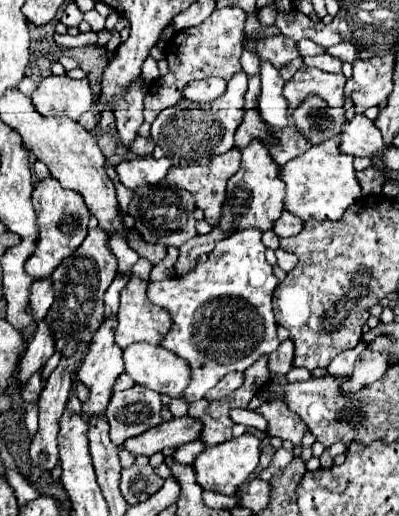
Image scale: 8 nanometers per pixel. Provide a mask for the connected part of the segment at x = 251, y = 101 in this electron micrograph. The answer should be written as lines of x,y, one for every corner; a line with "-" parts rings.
254,75
252,79
248,79
248,88
245,94
244,110
256,109
258,107
258,99
261,92
260,75

